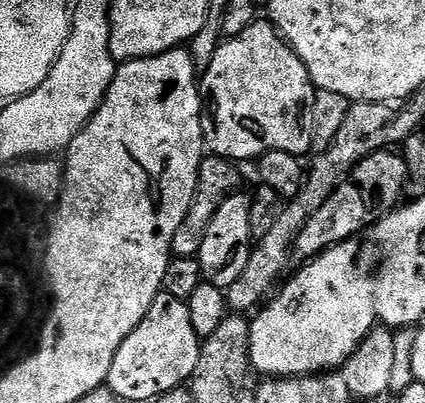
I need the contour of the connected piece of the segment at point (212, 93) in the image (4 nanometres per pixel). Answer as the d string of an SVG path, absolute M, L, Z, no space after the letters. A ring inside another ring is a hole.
M258 19L247 27L237 37L230 37L222 40L215 51L215 59L211 59L211 67L207 67L199 77L199 92L203 98L203 124L205 126L205 147L212 156L224 157L227 161L240 163L240 161L252 162L254 159L262 157L264 153L271 151L287 151L291 155L299 158L306 156L305 152L313 149L313 99L315 96L315 86L303 59L299 59L297 52L286 43L285 38L277 32L273 22L268 19Z

